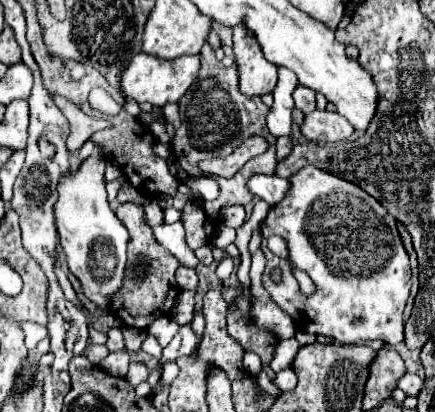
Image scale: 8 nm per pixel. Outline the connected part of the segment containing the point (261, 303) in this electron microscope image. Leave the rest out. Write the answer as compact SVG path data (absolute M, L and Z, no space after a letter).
M255 230L249 242L249 252L251 252L251 294L255 296L255 304L251 306L251 314L263 328L271 328L277 332L281 340L291 338L295 334L295 322L293 318L283 312L269 296L267 290L263 290L263 280L261 274L265 270L265 256L261 252L261 232Z

